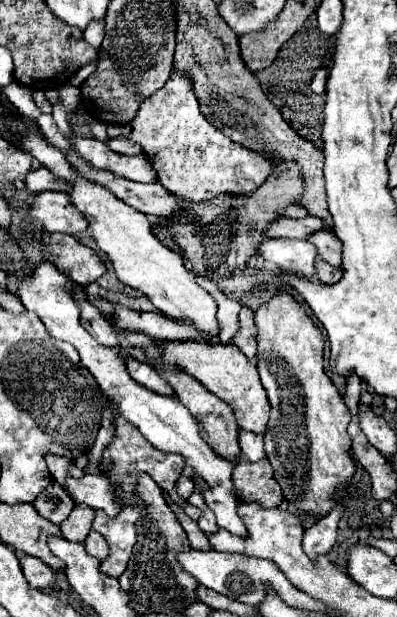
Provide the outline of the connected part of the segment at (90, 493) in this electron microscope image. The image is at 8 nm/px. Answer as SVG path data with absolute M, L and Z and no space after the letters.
M84 475L82 479L68 479L66 491L76 503L80 501L92 509L98 507L108 517L116 517L124 509L124 499L116 497L116 487L104 477Z

